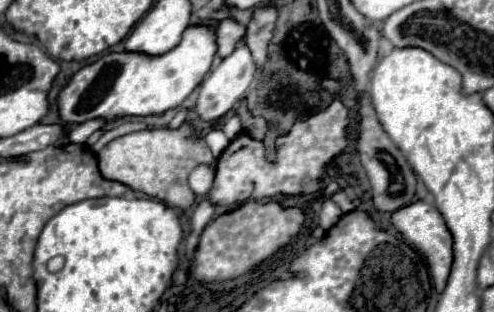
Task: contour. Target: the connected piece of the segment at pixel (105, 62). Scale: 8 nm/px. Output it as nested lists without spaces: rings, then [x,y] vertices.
[[[191,26],[191,28],[185,30],[179,46],[175,46],[173,50],[169,50],[167,54],[157,56],[157,58],[149,58],[147,54],[129,54],[129,52],[105,54],[97,62],[81,68],[69,80],[69,84],[61,90],[61,94],[59,94],[61,122],[65,122],[69,126],[77,126],[77,124],[83,124],[85,120],[105,116],[107,122],[111,124],[113,120],[123,118],[123,116],[163,114],[169,108],[177,108],[193,92],[193,88],[205,78],[205,74],[209,72],[209,66],[213,62],[215,52],[217,52],[217,36],[215,36],[215,32],[209,26]]]

